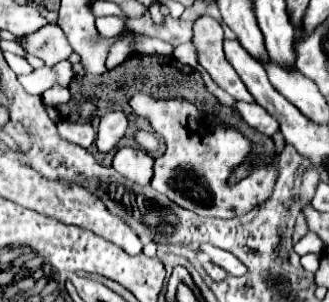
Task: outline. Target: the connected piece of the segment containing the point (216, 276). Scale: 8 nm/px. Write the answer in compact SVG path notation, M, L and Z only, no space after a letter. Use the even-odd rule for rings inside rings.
M203 254L199 256L199 262L201 262L201 266L205 268L205 272L207 272L215 282L219 282L219 280L223 280L223 278L227 276L219 266L215 266L215 264L211 264L209 260L205 260L205 258L203 258Z

